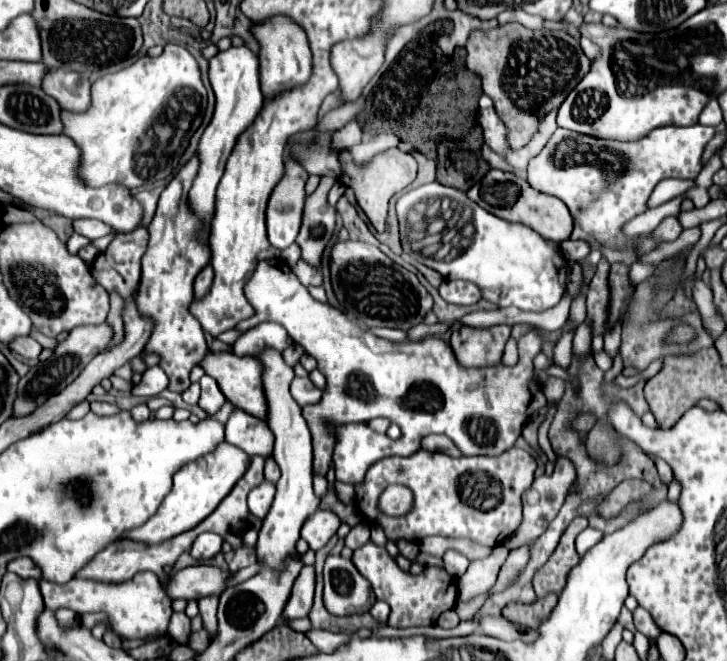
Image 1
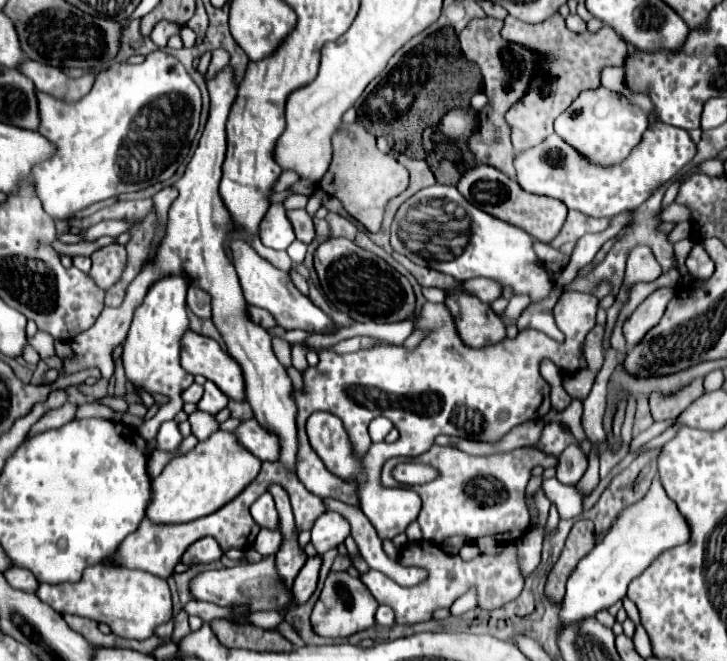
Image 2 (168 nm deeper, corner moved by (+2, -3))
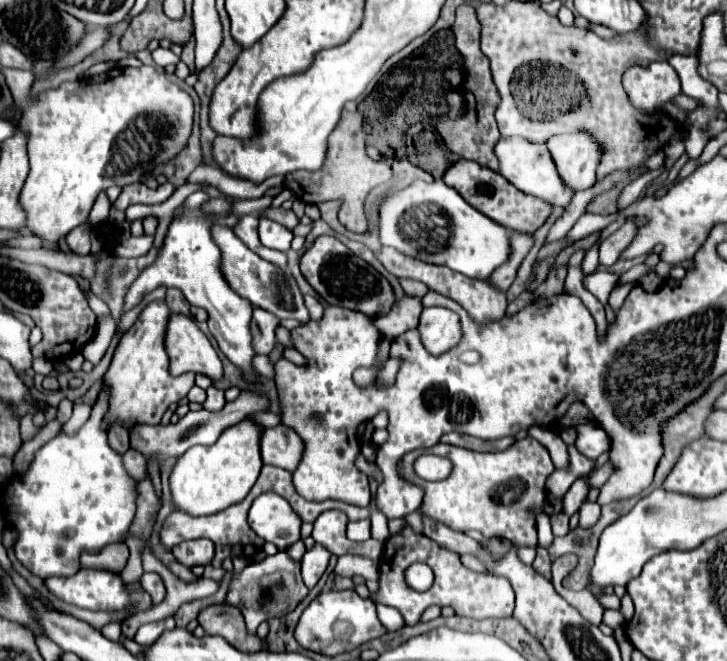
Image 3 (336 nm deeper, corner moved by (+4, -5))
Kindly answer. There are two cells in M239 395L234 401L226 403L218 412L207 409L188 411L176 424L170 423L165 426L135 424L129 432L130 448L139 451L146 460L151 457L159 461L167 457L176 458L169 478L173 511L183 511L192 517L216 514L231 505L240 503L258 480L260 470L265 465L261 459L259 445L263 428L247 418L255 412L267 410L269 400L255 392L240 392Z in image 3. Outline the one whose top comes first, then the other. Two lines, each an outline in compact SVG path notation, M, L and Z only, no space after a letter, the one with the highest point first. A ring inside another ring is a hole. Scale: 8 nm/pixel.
M240 392L240 396L232 402L226 403L224 408L218 412L200 409L200 411L188 411L184 417L176 423L162 426L162 424L152 426L147 424L135 424L129 432L130 448L139 451L148 460L155 457L159 461L167 457L178 458L183 453L186 453L190 447L196 445L210 446L215 445L220 435L236 423L247 420L249 415L255 412L267 410L269 400L264 396L260 396L255 392Z
M243 420L225 429L215 445L196 445L176 458L169 478L173 511L198 517L216 514L240 503L251 491L265 465L260 454L261 431L263 428L253 421Z

